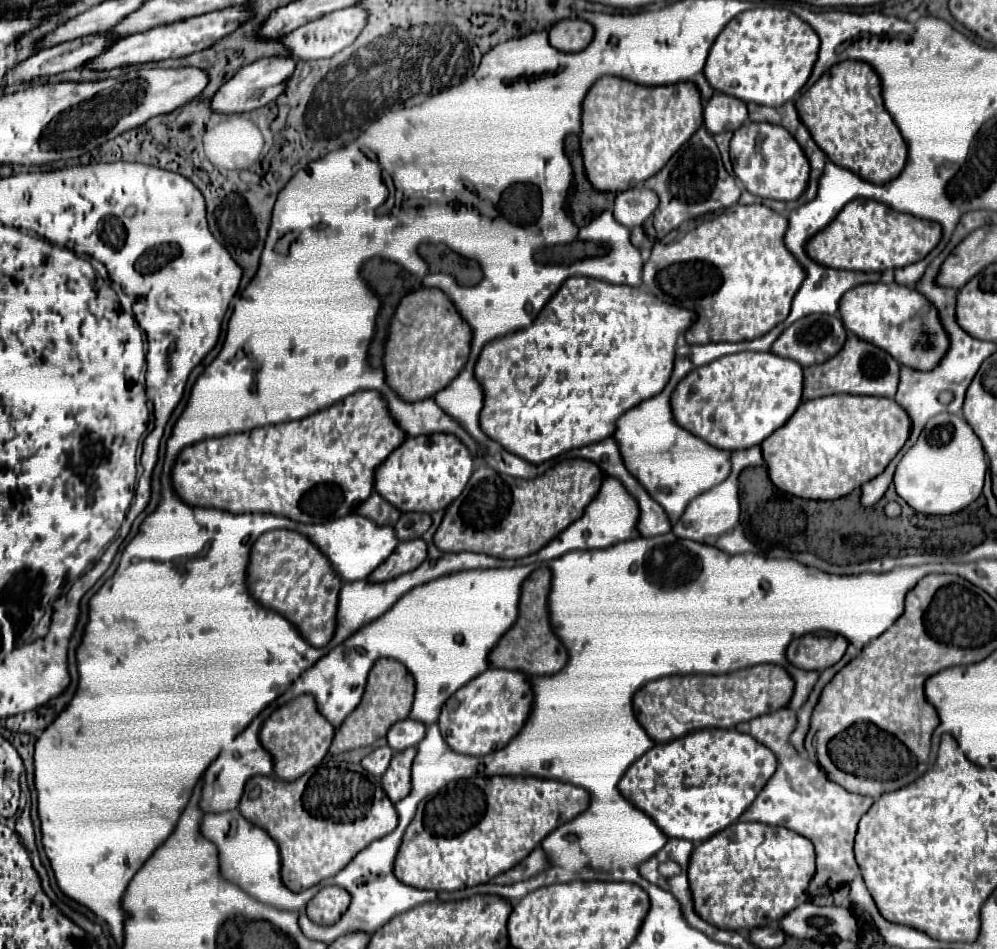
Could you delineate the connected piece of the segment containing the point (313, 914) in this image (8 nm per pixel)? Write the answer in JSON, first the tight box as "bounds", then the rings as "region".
{"bounds":[307,886,351,924],"region":[[[325,886],[321,888],[307,904],[307,916],[315,924],[335,924],[351,902],[349,892],[339,886]]]}

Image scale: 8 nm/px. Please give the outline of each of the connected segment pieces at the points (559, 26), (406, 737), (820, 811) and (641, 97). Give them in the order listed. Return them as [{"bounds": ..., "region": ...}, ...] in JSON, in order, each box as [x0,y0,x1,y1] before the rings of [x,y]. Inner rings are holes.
[{"bounds":[549,20,593,52],"region":[[[559,20],[551,32],[549,42],[561,52],[579,52],[593,40],[593,26],[585,20]]]},{"bounds":[387,718,427,752],"region":[[[405,718],[405,720],[391,726],[391,730],[387,734],[387,742],[393,748],[393,752],[401,752],[405,748],[417,746],[425,738],[425,730],[427,730],[425,724]]]},{"bounds":[737,708,873,896],"region":[[[781,708],[777,712],[769,712],[749,720],[747,726],[745,724],[737,726],[739,732],[747,730],[749,736],[765,744],[777,756],[775,774],[767,780],[763,792],[745,810],[745,816],[741,816],[741,820],[783,826],[811,840],[817,852],[817,862],[815,862],[817,868],[809,884],[809,894],[817,896],[819,888],[827,886],[829,890],[837,890],[839,886],[849,884],[859,872],[859,866],[853,856],[853,840],[855,840],[857,824],[861,816],[871,808],[873,798],[859,796],[859,794],[855,796],[847,792],[839,784],[831,782],[815,762],[811,762],[809,758],[801,758],[795,752],[795,748],[789,744],[789,736],[795,728],[795,722],[797,722],[795,712],[789,708]]]},{"bounds":[581,76,703,192],"region":[[[605,76],[589,88],[583,100],[581,120],[581,154],[587,180],[595,190],[623,192],[625,188],[641,186],[649,176],[657,174],[667,160],[703,126],[703,104],[697,86],[691,82],[671,86],[641,86],[623,78]]]}]

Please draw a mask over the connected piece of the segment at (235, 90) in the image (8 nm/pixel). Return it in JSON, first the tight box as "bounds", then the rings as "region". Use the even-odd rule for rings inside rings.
{"bounds":[209,58,295,114],"region":[[[291,58],[257,60],[257,62],[241,68],[229,82],[225,82],[219,88],[219,92],[211,98],[209,108],[217,114],[235,114],[235,112],[249,112],[249,110],[267,106],[285,90],[285,84],[287,84],[289,76],[293,74],[293,68],[295,68],[295,62]]]}

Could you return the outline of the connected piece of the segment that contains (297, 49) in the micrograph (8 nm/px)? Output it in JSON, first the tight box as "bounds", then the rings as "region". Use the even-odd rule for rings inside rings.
{"bounds":[281,6,367,60],"region":[[[351,6],[351,8],[341,8],[341,10],[335,10],[327,16],[321,16],[305,26],[299,26],[295,28],[293,32],[289,32],[285,38],[281,38],[281,44],[289,50],[289,56],[291,58],[297,58],[297,60],[319,60],[319,58],[331,58],[333,54],[341,52],[343,48],[347,48],[361,32],[363,24],[367,20],[367,12],[357,8],[357,6]]]}

